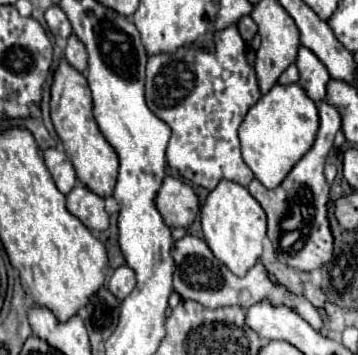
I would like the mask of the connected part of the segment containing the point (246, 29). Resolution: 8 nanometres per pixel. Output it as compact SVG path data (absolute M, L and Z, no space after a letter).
M242 17L238 23L238 31L242 35L242 39L246 41L246 45L252 41L252 37L258 33L258 25L254 23L252 17Z

